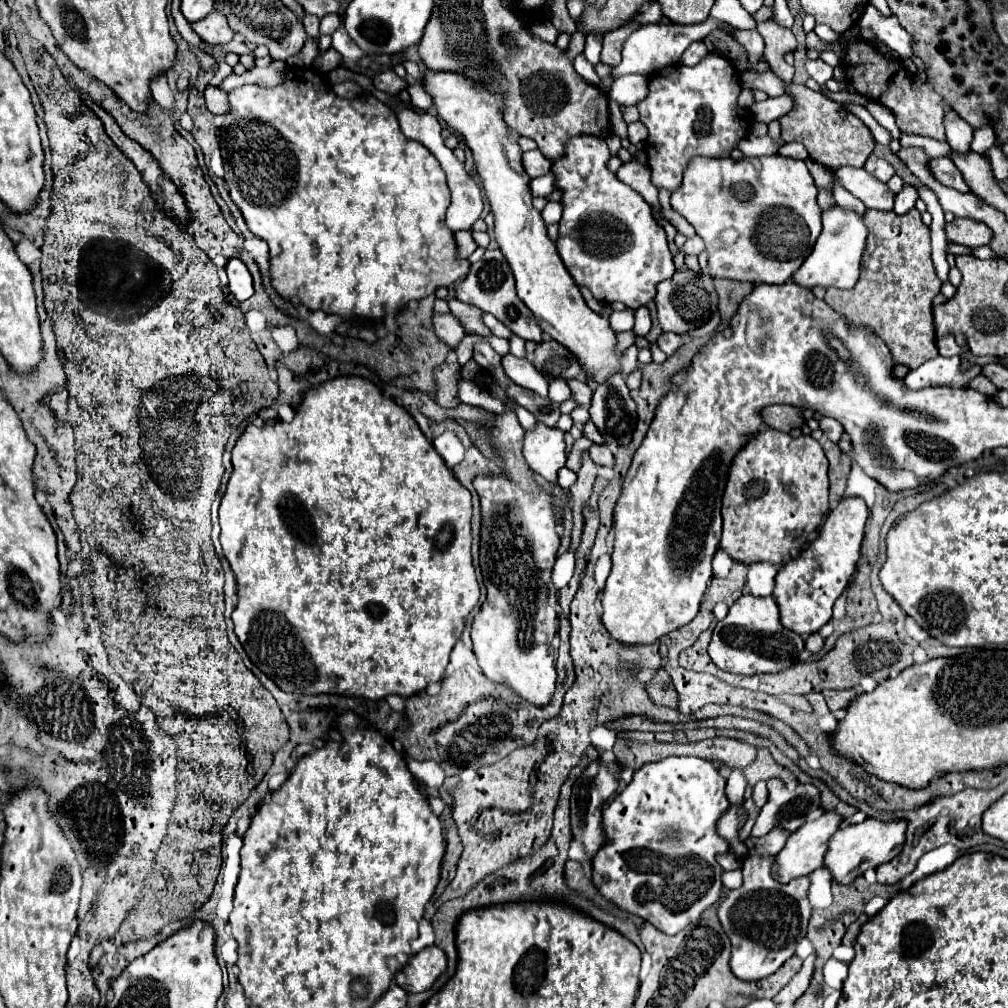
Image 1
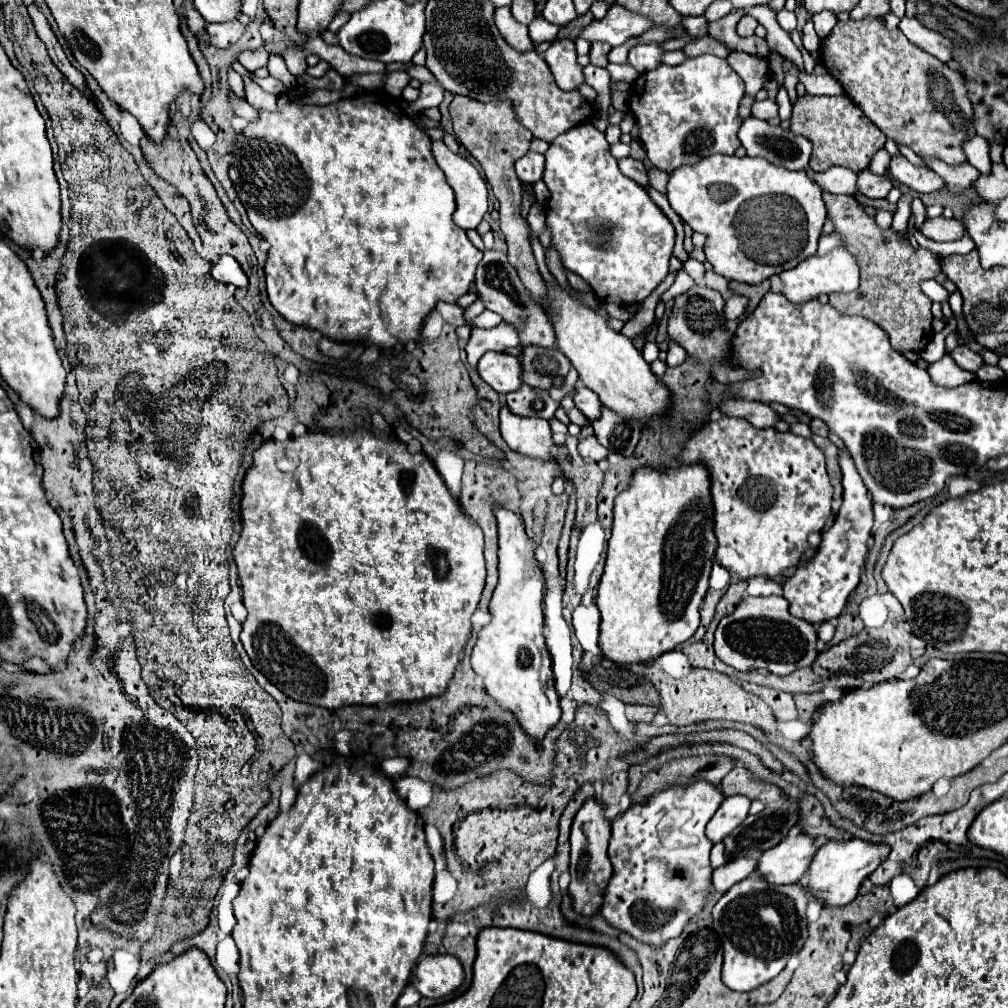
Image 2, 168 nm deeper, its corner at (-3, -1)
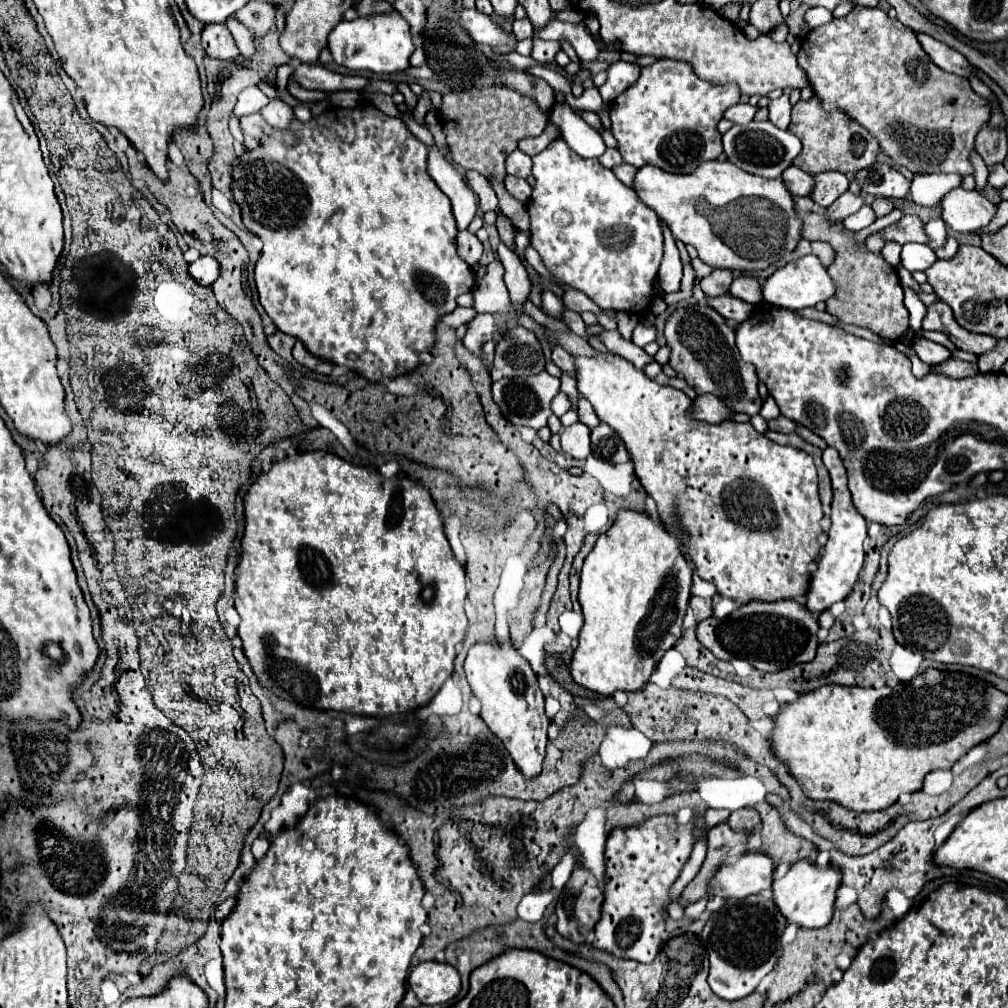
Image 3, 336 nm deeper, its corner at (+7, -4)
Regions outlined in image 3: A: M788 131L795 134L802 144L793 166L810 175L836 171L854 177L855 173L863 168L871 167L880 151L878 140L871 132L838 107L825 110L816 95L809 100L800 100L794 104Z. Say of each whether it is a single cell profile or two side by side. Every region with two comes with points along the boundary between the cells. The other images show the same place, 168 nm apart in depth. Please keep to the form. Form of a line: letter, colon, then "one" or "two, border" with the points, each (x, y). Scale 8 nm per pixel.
A: one

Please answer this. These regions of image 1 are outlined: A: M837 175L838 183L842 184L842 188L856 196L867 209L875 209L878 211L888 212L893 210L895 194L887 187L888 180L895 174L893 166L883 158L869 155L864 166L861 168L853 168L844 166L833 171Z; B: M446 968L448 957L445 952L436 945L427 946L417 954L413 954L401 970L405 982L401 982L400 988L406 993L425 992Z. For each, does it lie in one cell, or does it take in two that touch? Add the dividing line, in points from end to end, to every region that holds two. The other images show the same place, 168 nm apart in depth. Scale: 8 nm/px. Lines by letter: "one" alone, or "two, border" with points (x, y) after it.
A: two, border (862, 167), (874, 175), (885, 183)
B: one

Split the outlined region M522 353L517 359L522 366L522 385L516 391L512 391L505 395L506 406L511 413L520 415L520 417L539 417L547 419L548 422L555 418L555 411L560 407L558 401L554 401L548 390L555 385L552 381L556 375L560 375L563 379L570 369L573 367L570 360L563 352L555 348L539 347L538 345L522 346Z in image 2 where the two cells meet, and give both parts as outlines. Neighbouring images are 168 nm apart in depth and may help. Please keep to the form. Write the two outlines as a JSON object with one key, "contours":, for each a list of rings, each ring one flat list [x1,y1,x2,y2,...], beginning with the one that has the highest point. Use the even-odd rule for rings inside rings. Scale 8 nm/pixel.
{"contours":[[[527,344,522,346,521,352,517,359,522,366,522,382,532,388,550,390,555,385,552,379,556,375,563,379,573,367,568,357,559,349]],[[523,382,519,389,505,395,506,406,511,413,520,417,539,417,548,422,555,418,555,411,560,407,547,389,532,388]]]}

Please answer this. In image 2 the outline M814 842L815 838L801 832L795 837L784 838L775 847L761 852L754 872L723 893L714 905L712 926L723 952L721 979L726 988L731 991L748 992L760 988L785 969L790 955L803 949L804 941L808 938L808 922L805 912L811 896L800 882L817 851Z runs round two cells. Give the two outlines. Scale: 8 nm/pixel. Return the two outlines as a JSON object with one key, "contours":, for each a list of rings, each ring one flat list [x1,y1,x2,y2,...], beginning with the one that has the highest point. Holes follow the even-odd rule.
{"contours":[[[802,832,795,837,784,838,775,847,759,854,754,872,760,874,760,877,763,877,764,881,770,885,800,883,817,851,814,842,815,838]],[[755,872,723,893,713,907,712,926,723,952,721,979,726,988,737,992,753,991,777,977,785,969,790,955,803,949,804,941,808,938,805,912,809,901,811,901,811,896,803,884,770,885]]]}

